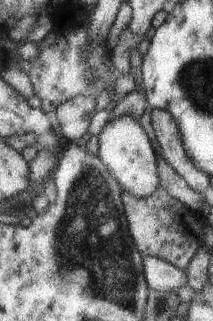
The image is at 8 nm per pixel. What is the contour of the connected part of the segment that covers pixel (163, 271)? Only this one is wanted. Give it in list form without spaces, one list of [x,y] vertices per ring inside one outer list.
[[[146,257],[146,277],[153,291],[177,292],[187,285],[187,271],[159,257]]]

